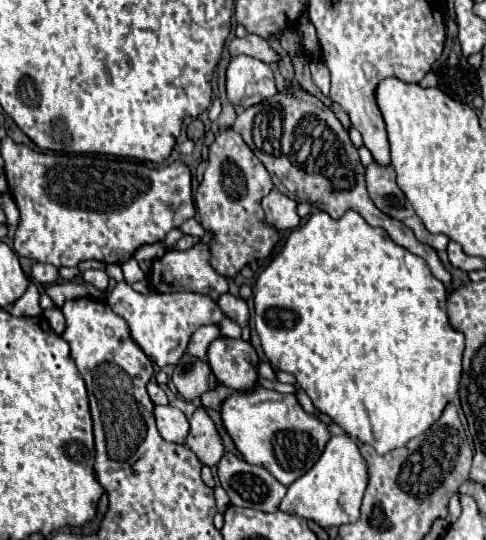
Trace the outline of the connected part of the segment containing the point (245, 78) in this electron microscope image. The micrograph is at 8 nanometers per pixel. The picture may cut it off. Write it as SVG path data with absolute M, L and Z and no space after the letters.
M236 56L226 70L226 94L234 106L250 108L276 94L274 74L268 64L252 56Z

